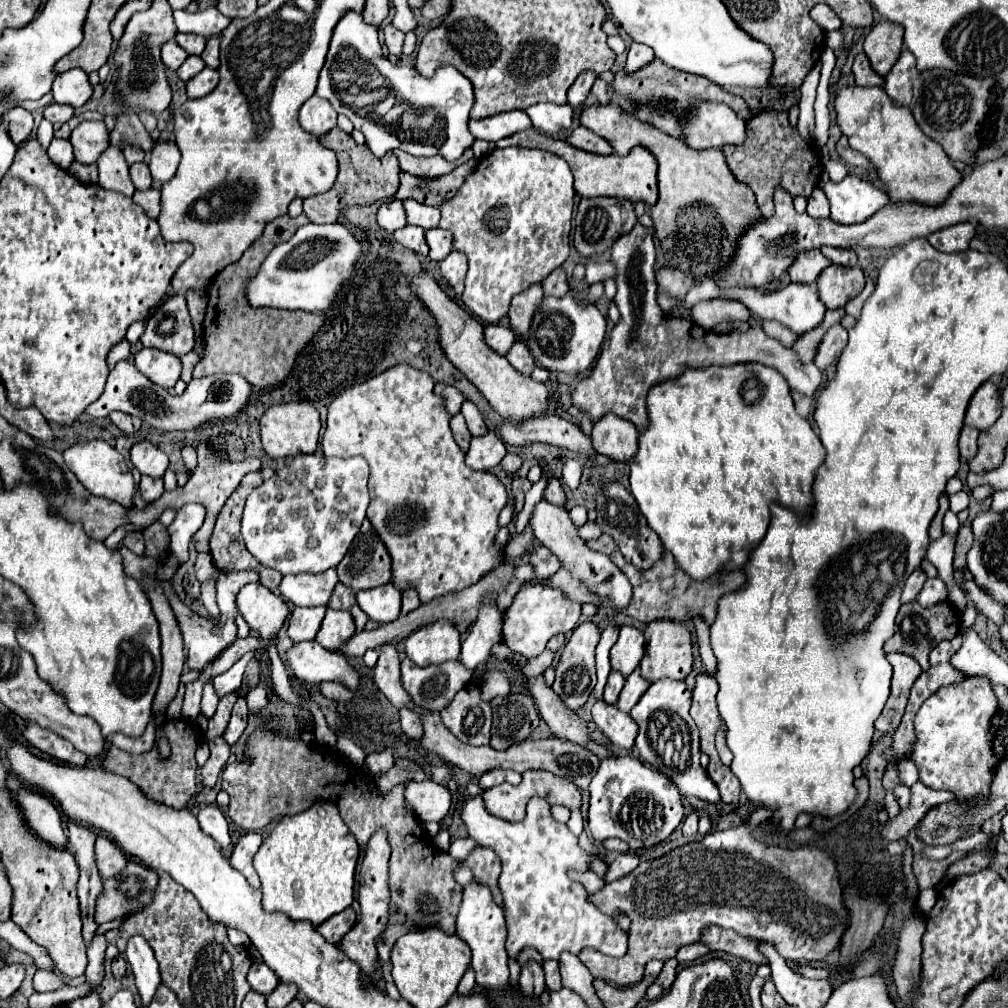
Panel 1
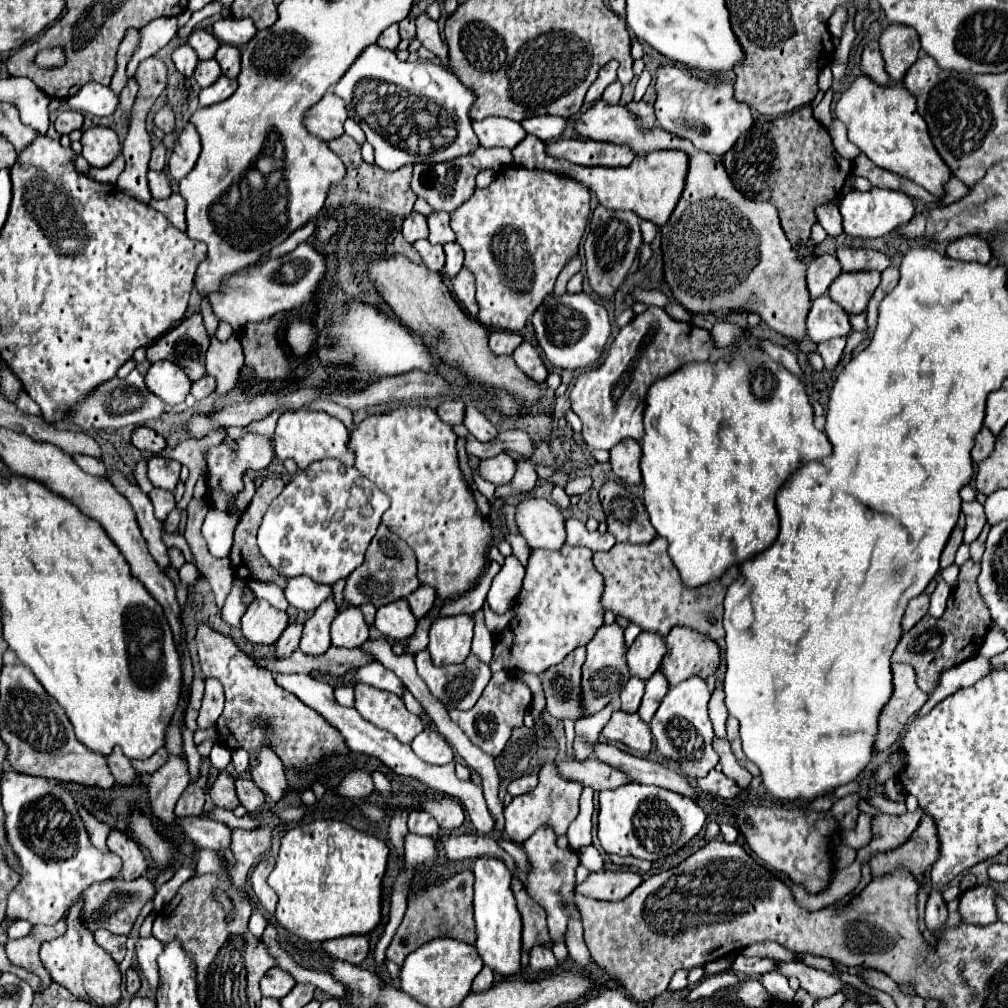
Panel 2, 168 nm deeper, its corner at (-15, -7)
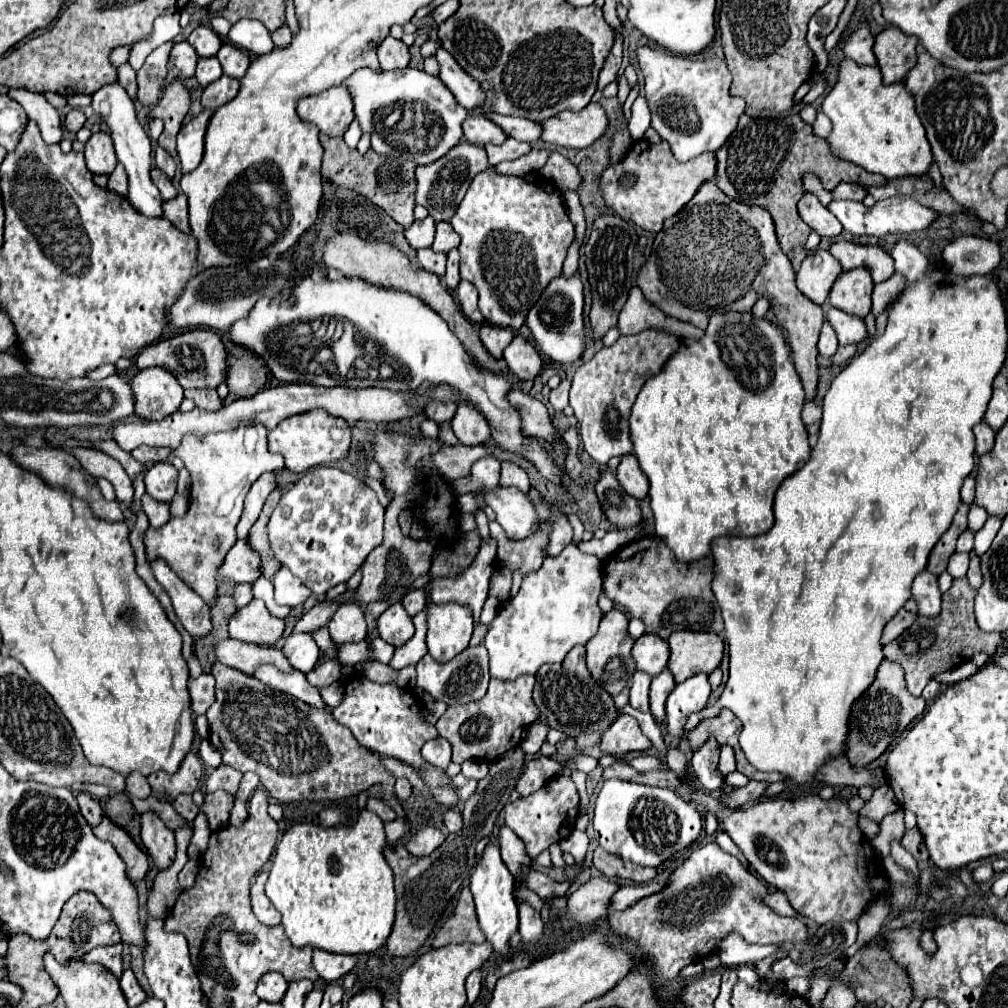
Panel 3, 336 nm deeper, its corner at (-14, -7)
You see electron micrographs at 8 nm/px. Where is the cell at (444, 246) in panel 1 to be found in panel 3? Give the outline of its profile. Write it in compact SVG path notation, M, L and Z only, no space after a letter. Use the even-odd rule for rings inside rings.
M452 249L448 253L448 269L446 269L446 275L444 275L444 283L450 291L454 291L460 283L460 271L458 271L458 251Z

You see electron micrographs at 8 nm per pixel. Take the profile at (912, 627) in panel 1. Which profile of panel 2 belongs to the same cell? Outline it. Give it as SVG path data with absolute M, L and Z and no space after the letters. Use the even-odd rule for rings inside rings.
M967 559L961 565L959 585L955 587L953 601L949 603L943 617L935 619L935 617L925 615L913 629L903 633L895 653L891 657L891 661L901 661L901 663L909 663L911 667L915 667L917 683L925 693L935 691L935 683L939 681L939 675L945 669L955 667L955 665L963 663L965 659L973 657L979 651L983 637L991 627L991 615L983 603L983 597L979 595L977 575L979 575L979 563ZM935 631L941 641L935 641Z

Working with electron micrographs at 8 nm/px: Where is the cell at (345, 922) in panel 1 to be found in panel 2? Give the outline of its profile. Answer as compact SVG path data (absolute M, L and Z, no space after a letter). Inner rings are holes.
M351 935L351 937L343 937L343 939L329 939L329 941L323 941L323 951L337 959L359 965L369 953L369 937Z

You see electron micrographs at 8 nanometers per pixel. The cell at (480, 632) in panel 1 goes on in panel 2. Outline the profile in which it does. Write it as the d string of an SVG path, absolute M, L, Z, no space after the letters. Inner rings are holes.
M515 555L505 557L501 571L493 577L491 589L487 593L487 603L491 611L501 615L513 607L519 595L519 587L523 583L523 575L525 575L525 567L521 565L521 561Z

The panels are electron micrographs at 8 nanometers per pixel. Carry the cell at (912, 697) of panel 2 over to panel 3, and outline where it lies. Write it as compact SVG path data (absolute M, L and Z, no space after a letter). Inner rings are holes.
M882 661L876 673L874 683L854 701L854 707L850 711L848 719L848 737L844 743L844 755L848 757L852 767L868 767L874 759L878 759L888 745L908 729L908 725L920 717L926 709L924 697L914 697L906 689L904 671L898 667L898 663Z

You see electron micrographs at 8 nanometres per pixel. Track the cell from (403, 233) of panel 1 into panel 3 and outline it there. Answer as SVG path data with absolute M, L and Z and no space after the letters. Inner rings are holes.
M418 249L418 263L422 269L442 277L446 271L446 253L436 253L432 249Z

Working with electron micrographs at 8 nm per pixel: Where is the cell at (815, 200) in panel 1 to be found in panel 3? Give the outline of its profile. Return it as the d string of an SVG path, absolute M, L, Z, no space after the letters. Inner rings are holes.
M804 195L798 201L798 213L802 217L802 221L816 231L820 237L838 237L842 231L842 225L838 223L838 219L814 197L814 195Z

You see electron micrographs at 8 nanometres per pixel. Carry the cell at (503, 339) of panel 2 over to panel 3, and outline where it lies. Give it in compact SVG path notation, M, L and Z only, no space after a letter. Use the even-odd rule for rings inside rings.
M494 325L480 327L480 341L494 359L502 357L502 351L512 341L512 337L514 337L512 329L502 329L502 327L494 327Z

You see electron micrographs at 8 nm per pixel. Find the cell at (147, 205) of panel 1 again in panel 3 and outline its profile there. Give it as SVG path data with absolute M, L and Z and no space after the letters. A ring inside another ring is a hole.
M178 195L170 201L164 201L162 205L164 209L164 217L168 221L174 223L176 229L180 229L182 233L190 233L190 225L188 225L188 201L186 201L186 195Z

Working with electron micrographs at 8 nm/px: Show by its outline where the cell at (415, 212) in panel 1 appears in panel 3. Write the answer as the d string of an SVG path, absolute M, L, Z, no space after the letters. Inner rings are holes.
M436 223L436 237L434 237L432 249L448 253L450 249L454 249L458 245L460 245L458 233L450 227L450 223Z

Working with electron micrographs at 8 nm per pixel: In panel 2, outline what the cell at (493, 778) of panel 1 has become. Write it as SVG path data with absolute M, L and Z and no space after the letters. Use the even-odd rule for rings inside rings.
M523 775L509 783L507 793L511 793L515 797L515 795L523 795L527 791L533 791L535 787L537 787L537 775Z

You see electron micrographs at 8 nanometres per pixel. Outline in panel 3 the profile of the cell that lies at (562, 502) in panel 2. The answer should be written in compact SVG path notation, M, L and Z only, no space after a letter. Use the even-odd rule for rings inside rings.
M571 514L568 516L568 520L573 527L574 535L573 535L573 541L574 545L578 545L580 541L582 541L582 536L584 533L584 526L581 520L578 518L577 515Z

